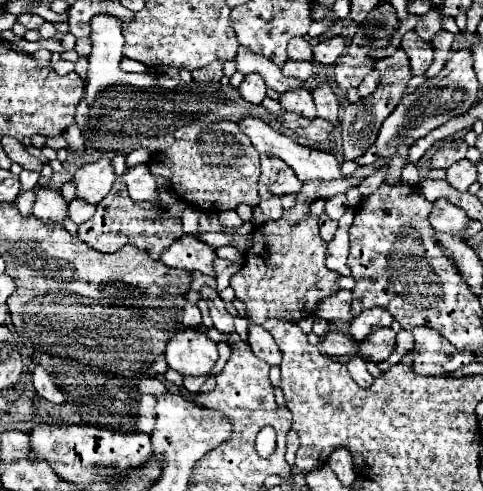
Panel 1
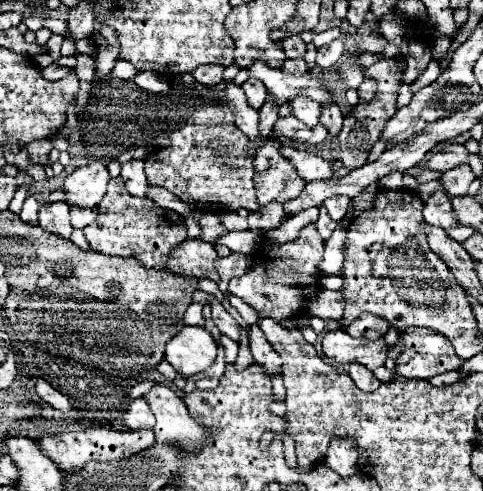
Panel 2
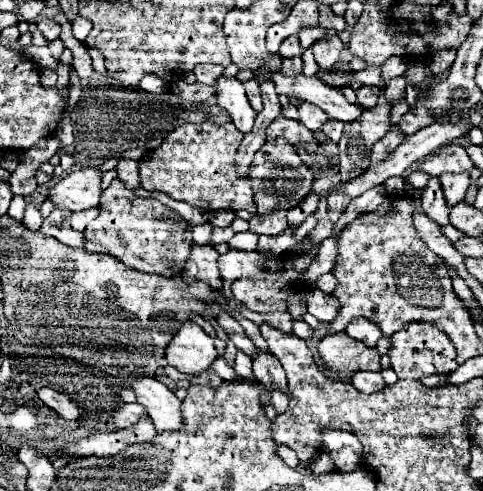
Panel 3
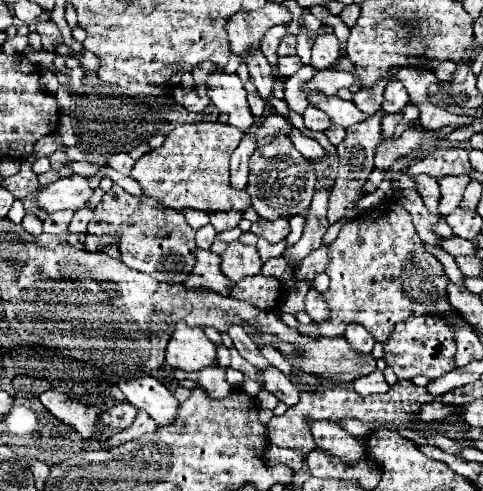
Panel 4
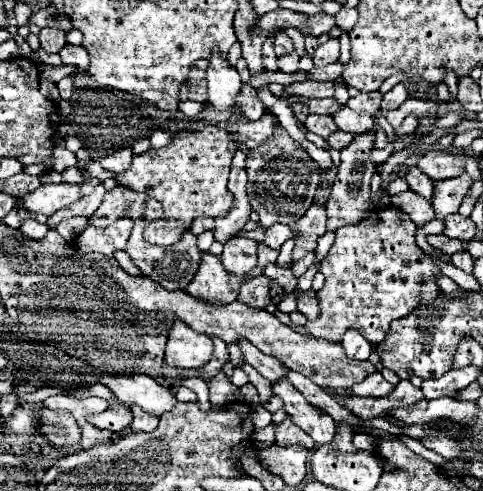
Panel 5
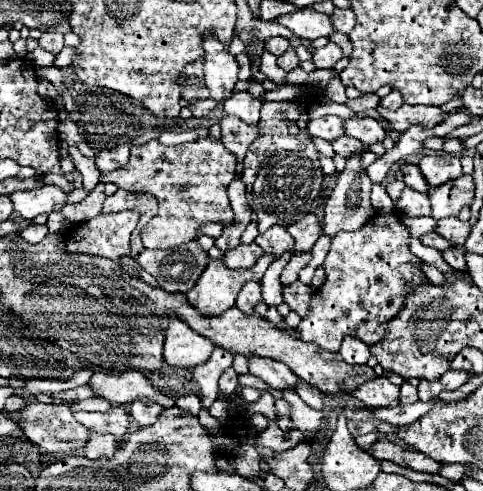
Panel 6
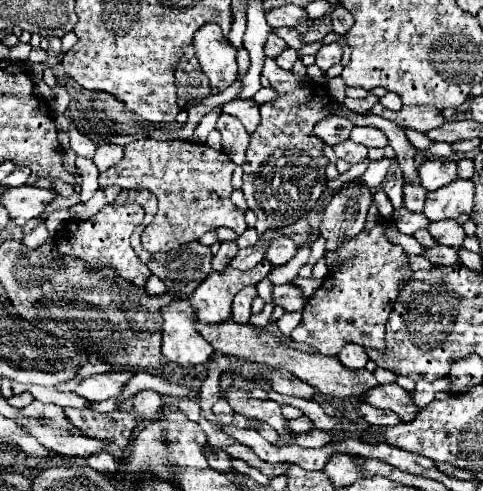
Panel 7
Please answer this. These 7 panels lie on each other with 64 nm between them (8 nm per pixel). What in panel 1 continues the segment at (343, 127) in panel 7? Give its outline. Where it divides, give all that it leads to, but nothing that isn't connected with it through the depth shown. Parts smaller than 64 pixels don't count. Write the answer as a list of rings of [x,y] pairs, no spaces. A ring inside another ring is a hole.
[[[290,90],[286,94],[280,96],[280,104],[290,110],[296,112],[300,116],[304,116],[306,120],[314,120],[316,118],[316,106],[312,104],[312,94],[308,94],[306,90]]]

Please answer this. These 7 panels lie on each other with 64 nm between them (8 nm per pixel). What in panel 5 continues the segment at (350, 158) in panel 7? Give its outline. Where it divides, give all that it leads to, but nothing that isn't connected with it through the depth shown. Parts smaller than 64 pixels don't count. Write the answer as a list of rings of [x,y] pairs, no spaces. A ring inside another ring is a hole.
[[[342,130],[334,132],[334,134],[328,138],[328,144],[330,144],[332,148],[336,148],[336,150],[342,150],[342,148],[346,148],[350,142],[352,142],[352,134],[348,134],[348,132],[342,132]]]

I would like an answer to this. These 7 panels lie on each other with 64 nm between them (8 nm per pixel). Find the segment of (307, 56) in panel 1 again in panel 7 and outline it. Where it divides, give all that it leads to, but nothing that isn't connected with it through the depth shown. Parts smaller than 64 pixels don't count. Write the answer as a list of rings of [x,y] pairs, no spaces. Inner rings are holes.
[[[270,34],[268,42],[264,44],[264,54],[270,58],[276,58],[284,48],[286,48],[286,42],[282,38],[278,38],[276,34]]]

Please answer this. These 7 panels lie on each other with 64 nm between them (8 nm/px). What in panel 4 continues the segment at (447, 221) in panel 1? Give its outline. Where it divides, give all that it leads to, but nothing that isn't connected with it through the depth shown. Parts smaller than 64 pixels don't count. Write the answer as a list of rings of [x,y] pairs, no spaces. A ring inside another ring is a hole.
[[[418,174],[414,176],[414,182],[416,182],[416,192],[422,196],[426,208],[438,216],[438,200],[440,200],[438,180],[432,180],[432,176]]]

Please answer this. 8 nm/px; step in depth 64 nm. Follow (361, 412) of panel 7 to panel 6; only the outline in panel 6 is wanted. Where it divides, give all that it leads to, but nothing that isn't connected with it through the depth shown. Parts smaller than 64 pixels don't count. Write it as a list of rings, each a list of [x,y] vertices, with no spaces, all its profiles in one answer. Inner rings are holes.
[[[418,400],[414,404],[404,404],[400,408],[374,408],[372,414],[382,422],[390,422],[394,426],[406,426],[406,424],[416,422],[426,412],[430,412],[434,402],[438,402],[438,400],[432,400],[432,402],[420,402]]]

